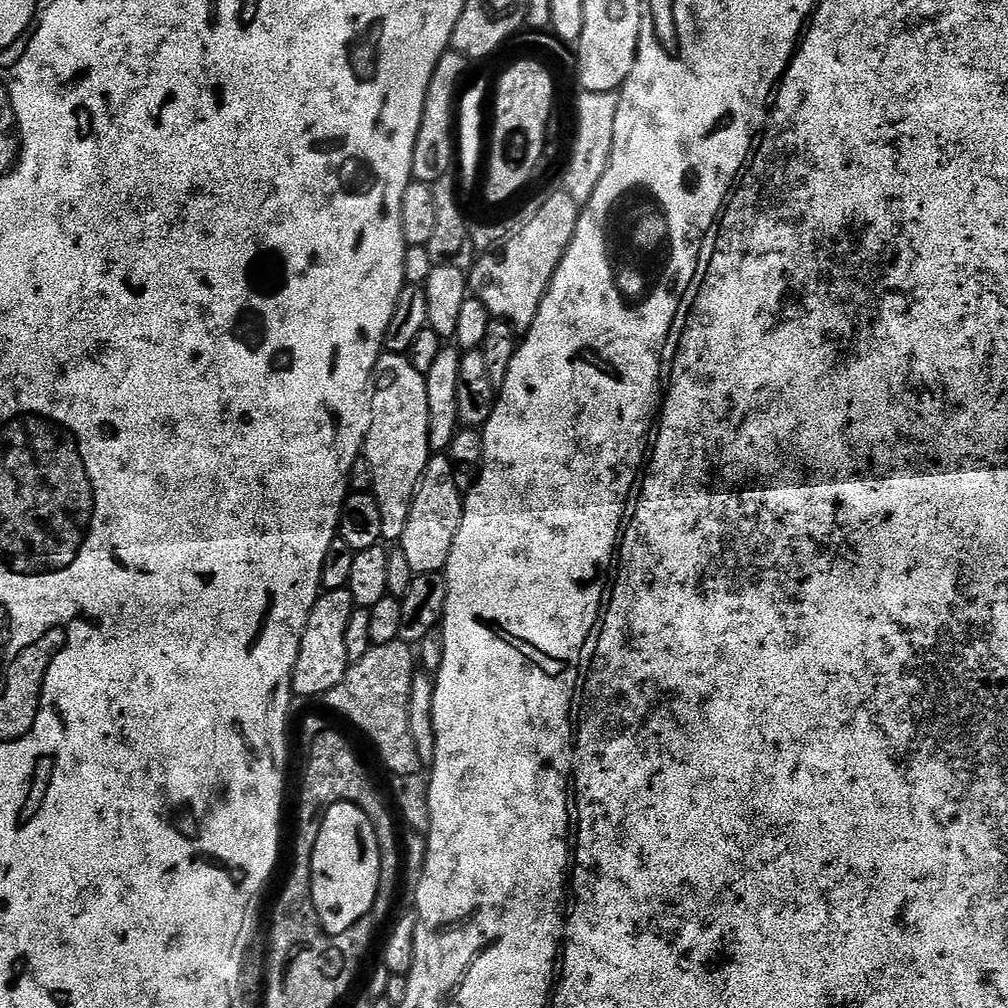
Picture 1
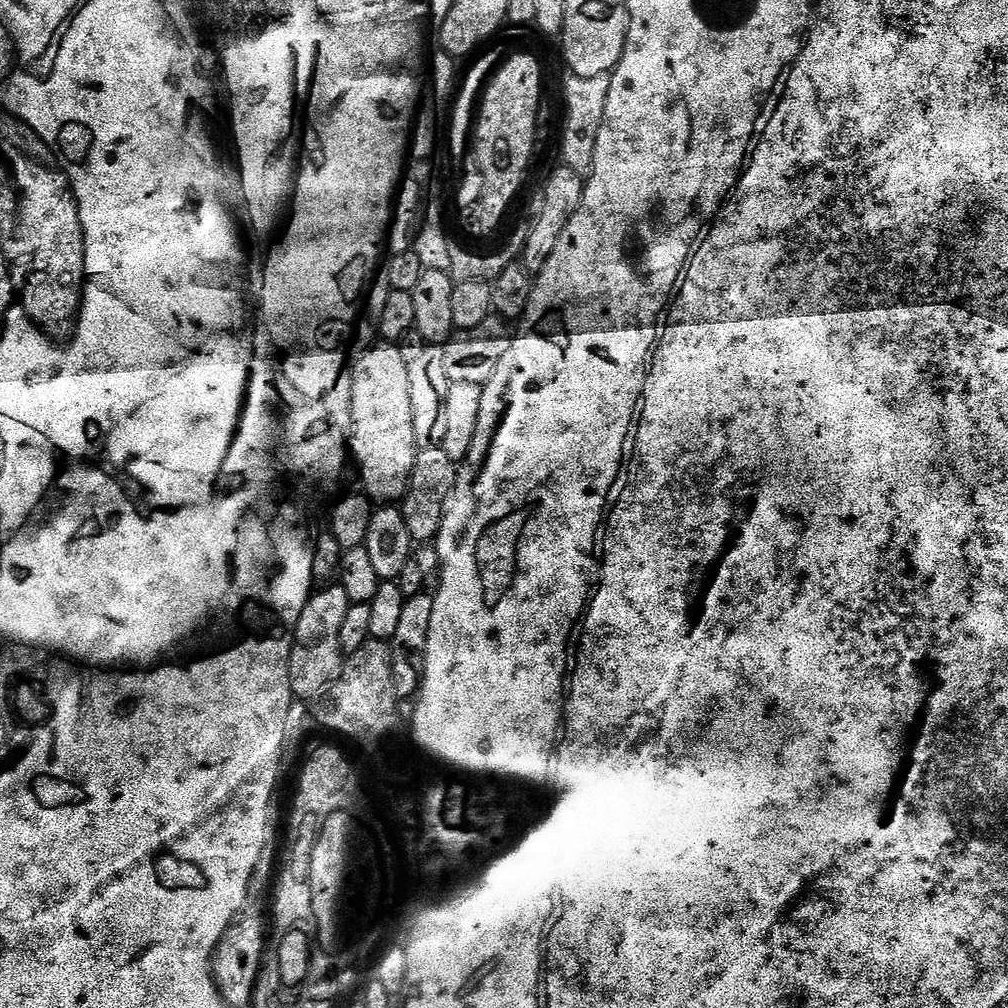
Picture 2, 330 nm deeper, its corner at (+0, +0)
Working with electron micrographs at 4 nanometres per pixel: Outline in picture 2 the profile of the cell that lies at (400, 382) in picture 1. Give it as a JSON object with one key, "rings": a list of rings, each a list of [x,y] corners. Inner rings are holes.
{"rings":[[[395,343],[377,345],[377,348],[365,347],[351,367],[350,456],[360,469],[363,491],[373,501],[396,502],[408,491],[408,480],[412,477],[418,451],[410,406],[410,374],[405,353]]]}

